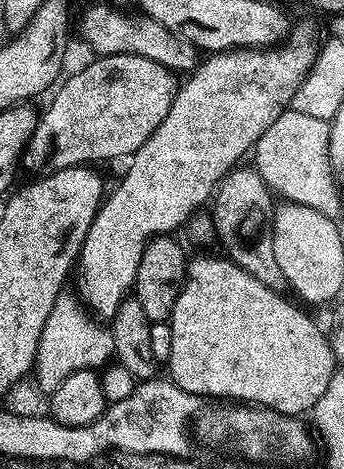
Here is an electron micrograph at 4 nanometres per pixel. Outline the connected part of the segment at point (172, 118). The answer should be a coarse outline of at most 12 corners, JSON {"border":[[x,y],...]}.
{"border":[[313,25],[206,56],[83,239],[111,319],[173,235],[290,108]]}

